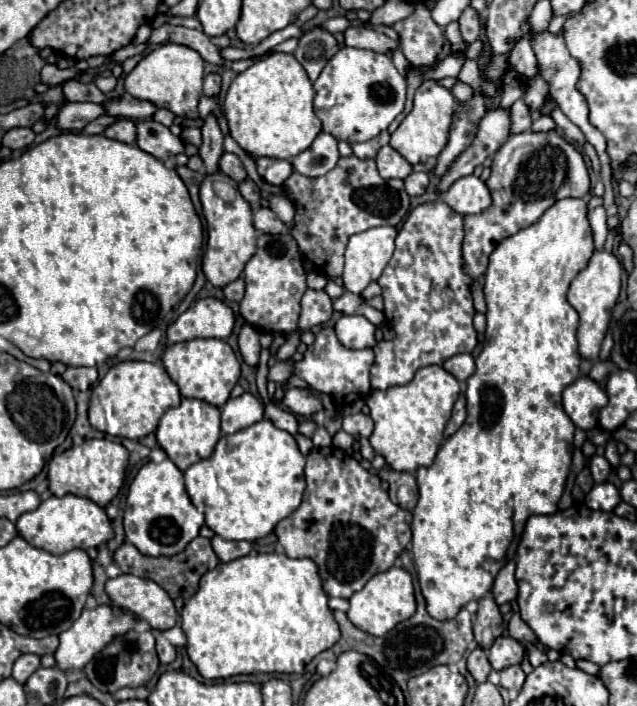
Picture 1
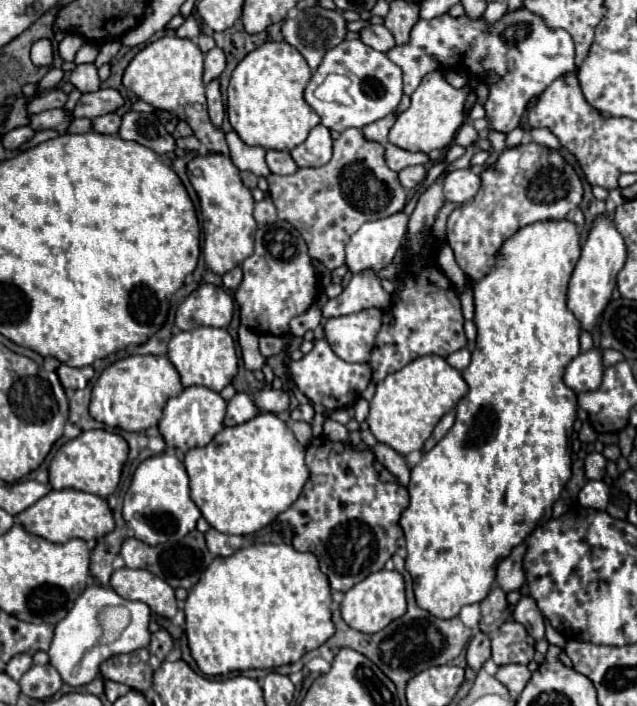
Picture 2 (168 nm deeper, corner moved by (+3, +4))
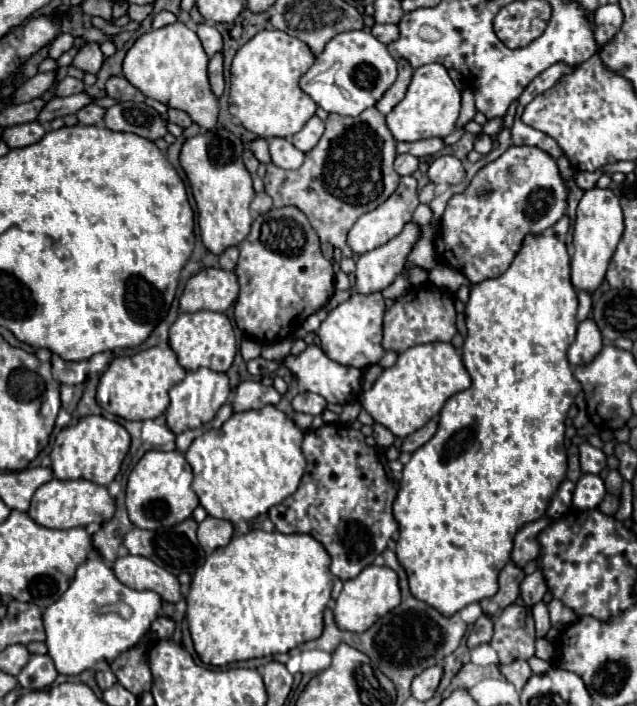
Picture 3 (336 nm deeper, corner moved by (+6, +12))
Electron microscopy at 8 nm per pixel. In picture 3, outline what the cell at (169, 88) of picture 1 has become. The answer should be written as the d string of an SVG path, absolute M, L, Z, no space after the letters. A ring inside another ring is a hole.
M182 22L168 24L140 36L124 58L124 76L144 96L164 102L170 108L178 108L190 114L200 128L214 128L218 116L218 98L208 82L208 56L198 40L198 34Z

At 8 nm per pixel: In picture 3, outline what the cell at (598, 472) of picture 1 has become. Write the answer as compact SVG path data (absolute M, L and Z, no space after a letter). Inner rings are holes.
M588 442L580 446L580 466L584 474L600 474L606 468L606 456L602 450L590 446Z

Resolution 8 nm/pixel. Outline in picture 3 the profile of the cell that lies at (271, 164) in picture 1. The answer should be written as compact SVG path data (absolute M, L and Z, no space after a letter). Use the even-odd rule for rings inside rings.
M270 138L268 144L270 144L272 162L276 166L286 168L286 170L296 170L296 168L302 166L304 152L294 148L294 144L288 138Z

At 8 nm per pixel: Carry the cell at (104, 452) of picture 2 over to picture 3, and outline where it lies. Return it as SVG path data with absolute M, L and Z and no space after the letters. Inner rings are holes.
M84 416L76 424L58 432L54 448L50 452L54 476L60 480L84 478L102 486L108 486L120 472L122 460L130 450L130 434L126 428L104 416Z

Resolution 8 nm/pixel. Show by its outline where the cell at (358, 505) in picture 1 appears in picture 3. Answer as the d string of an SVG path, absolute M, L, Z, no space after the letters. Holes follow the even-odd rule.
M324 424L318 430L308 430L304 434L302 452L308 460L308 466L298 490L292 496L288 496L282 504L270 508L268 516L278 532L302 532L314 536L332 558L330 572L340 580L350 580L358 576L360 570L370 566L378 554L384 552L394 530L398 530L398 522L392 516L392 504L398 494L398 482L386 476L376 450L366 444L364 434L348 424Z

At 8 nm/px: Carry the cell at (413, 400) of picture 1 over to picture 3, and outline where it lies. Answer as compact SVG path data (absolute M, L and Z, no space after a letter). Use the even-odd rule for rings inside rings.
M448 342L418 344L398 356L392 368L386 368L374 386L362 394L362 408L384 424L394 436L406 438L408 434L422 428L430 418L438 416L446 400L462 390L470 388L470 376L462 364L460 352Z

